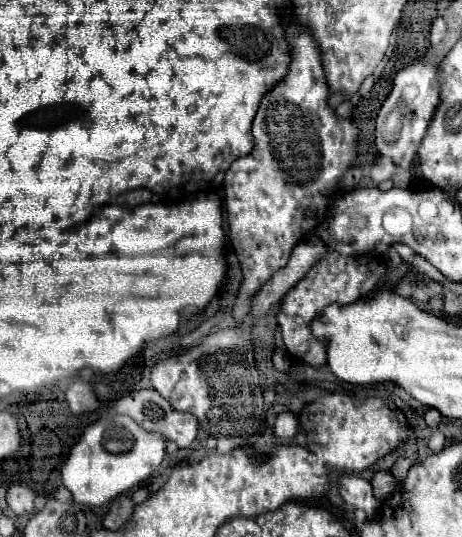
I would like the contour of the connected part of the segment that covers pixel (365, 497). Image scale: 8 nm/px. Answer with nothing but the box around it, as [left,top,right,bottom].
[339,475,381,521]

